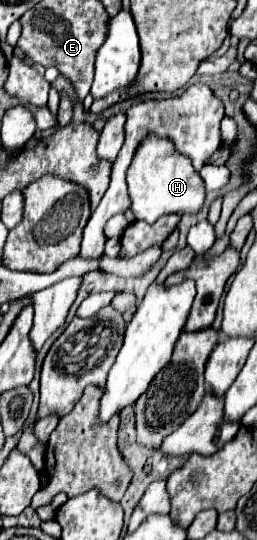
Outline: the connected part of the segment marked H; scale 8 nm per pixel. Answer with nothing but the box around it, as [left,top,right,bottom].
[127,135,205,223]

